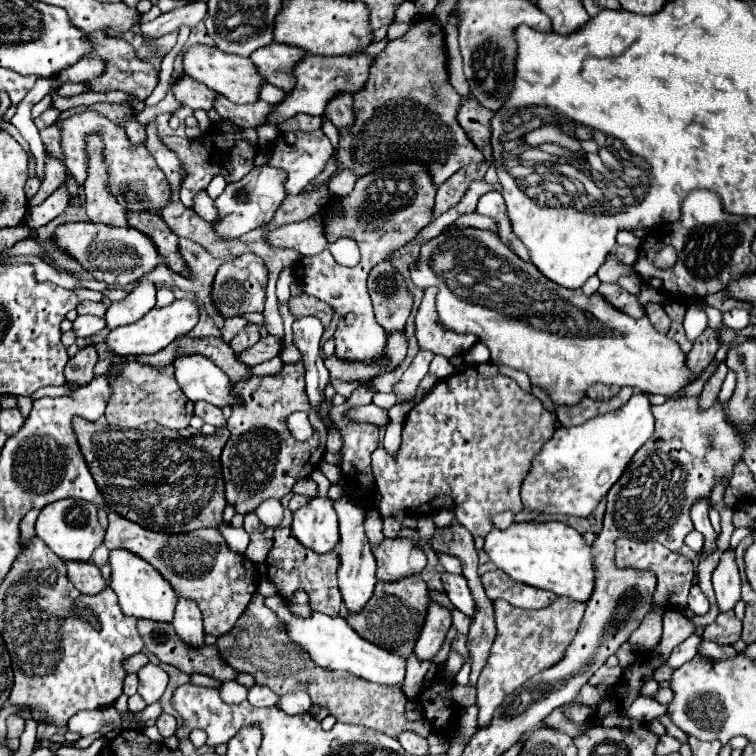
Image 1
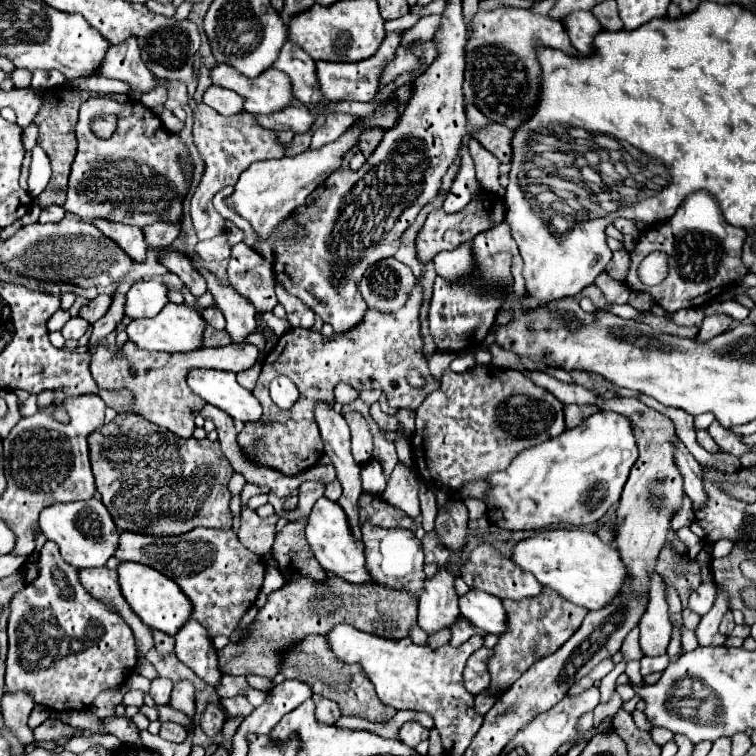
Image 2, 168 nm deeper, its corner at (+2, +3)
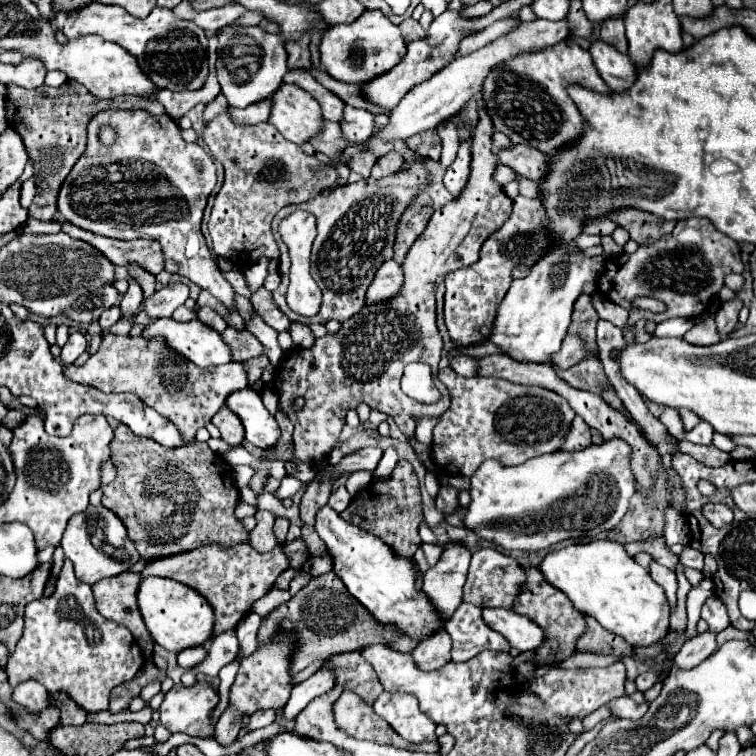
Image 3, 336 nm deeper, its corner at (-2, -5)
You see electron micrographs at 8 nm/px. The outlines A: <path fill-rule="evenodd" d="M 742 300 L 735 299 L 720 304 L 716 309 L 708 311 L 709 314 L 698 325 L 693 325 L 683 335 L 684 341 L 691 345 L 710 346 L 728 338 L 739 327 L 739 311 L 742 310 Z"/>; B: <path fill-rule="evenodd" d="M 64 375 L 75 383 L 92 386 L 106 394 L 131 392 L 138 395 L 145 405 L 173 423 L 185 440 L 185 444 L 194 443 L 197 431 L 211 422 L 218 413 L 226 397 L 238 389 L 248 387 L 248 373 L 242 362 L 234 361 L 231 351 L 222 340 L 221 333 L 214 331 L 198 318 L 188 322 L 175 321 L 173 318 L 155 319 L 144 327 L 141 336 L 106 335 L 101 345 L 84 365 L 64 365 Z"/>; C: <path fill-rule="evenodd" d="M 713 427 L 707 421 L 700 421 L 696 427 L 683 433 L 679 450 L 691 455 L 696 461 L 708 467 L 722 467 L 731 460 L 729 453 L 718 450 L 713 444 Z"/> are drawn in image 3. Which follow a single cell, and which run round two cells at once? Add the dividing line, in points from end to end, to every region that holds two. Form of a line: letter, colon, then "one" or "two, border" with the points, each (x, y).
A: two, border (714, 310), (714, 321), (717, 335), (720, 339)
B: two, border (141, 336), (160, 337), (172, 350), (200, 367), (233, 361)
C: two, border (682, 441), (687, 440), (691, 443), (705, 445), (713, 444)

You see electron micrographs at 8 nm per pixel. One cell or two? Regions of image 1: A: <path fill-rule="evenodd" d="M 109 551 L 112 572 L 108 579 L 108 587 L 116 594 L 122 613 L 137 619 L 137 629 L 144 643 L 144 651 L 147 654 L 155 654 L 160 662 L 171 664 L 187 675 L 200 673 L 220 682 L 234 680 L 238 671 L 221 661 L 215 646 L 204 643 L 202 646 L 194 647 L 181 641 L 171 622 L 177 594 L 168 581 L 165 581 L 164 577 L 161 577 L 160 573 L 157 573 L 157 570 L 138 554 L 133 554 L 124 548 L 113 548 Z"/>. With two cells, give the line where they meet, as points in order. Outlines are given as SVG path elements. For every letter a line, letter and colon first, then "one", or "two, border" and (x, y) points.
A: two, border (137, 619), (147, 618), (157, 621), (170, 621)

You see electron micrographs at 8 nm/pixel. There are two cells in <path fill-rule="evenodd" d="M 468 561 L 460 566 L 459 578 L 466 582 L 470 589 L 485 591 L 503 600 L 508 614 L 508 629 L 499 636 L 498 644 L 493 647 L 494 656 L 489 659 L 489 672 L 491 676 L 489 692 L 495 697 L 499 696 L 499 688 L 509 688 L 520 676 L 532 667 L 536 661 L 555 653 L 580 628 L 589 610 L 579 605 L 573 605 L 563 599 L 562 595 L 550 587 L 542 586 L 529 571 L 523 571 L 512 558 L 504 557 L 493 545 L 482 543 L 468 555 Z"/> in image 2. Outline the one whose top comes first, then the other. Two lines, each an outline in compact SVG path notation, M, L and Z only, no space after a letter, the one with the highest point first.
M482 543L468 555L468 561L460 566L459 578L466 582L470 589L485 591L502 600L519 600L535 597L542 592L540 584L529 571L523 571L512 558L504 557L493 545Z
M542 587L535 597L519 600L503 600L508 614L508 629L499 636L493 647L494 656L489 659L491 676L489 692L499 696L499 688L509 688L536 661L555 653L580 628L589 610L573 605L550 587Z

